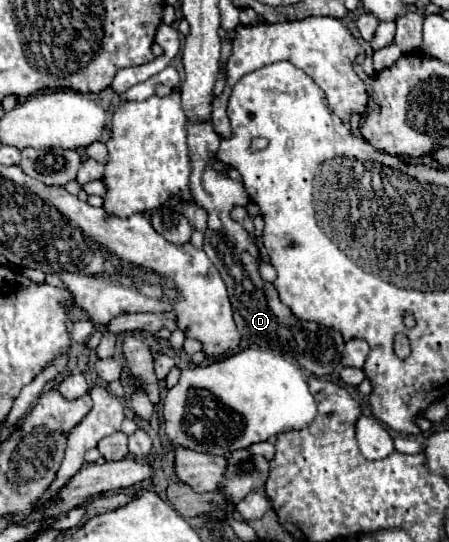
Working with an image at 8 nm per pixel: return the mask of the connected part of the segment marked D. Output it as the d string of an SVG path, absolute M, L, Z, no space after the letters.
M188 122L188 146L190 146L190 156L192 156L192 168L194 168L190 176L190 188L192 188L194 202L208 212L204 252L208 254L210 262L218 268L222 280L226 282L230 304L234 310L236 328L240 330L242 340L258 344L272 352L290 356L314 376L326 376L340 364L340 356L344 350L342 334L332 328L322 328L316 322L306 322L306 320L296 318L286 306L282 306L276 288L260 278L258 248L250 242L242 224L230 218L230 208L236 204L247 206L250 198L242 182L230 180L226 174L220 174L212 168L210 158L212 154L218 152L218 144L220 144L220 138L214 132L210 122L204 122L204 124Z

